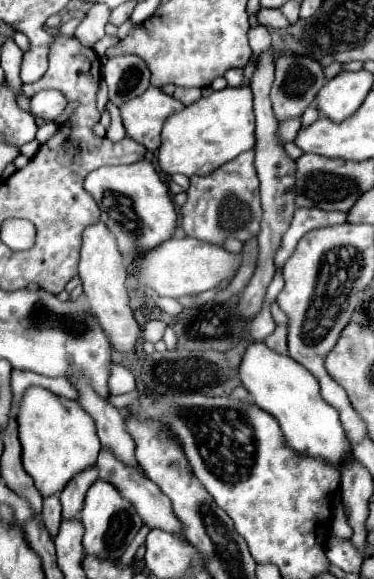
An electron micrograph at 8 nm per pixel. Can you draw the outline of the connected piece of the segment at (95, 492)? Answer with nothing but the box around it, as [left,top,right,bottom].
[80,479,142,561]

